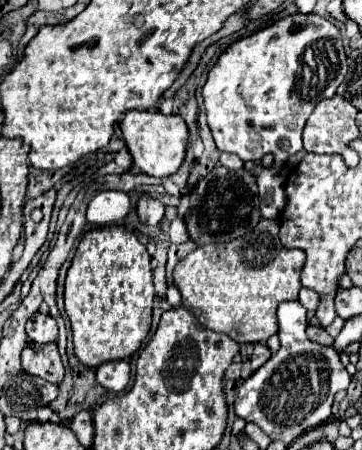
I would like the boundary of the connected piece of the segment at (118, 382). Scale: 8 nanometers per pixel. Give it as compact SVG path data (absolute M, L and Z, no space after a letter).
M108 361L96 369L96 379L104 389L120 393L130 381L130 365L126 361Z

